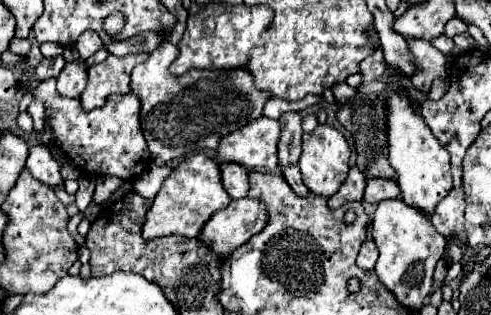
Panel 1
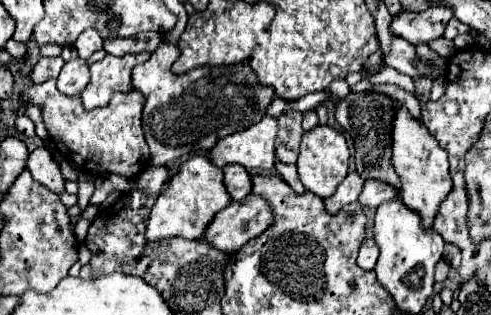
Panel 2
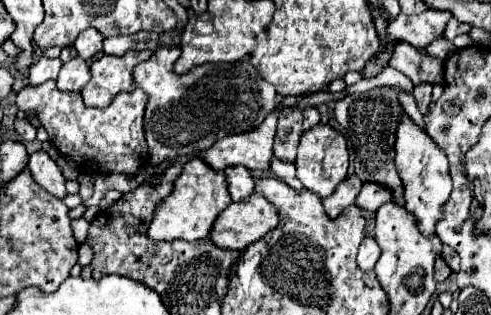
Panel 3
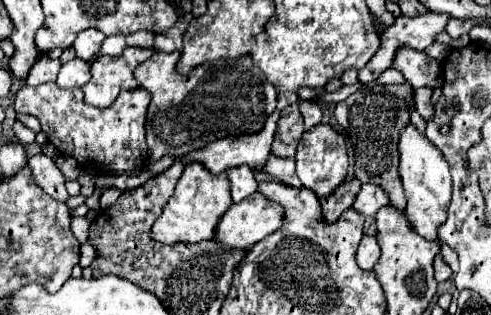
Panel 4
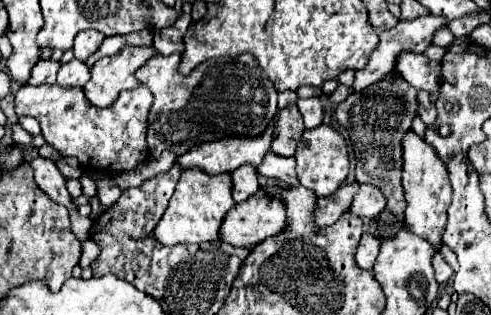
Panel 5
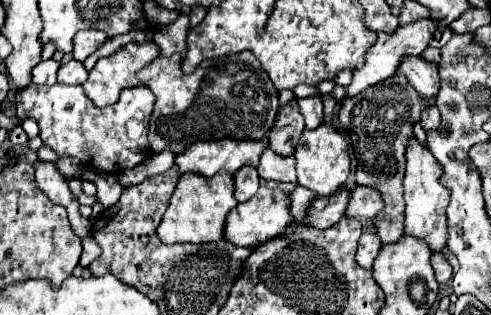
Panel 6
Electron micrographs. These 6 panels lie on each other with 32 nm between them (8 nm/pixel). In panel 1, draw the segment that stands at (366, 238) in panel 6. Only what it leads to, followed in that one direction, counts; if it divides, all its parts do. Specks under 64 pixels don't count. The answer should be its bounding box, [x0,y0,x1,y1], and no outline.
[356,238,378,270]

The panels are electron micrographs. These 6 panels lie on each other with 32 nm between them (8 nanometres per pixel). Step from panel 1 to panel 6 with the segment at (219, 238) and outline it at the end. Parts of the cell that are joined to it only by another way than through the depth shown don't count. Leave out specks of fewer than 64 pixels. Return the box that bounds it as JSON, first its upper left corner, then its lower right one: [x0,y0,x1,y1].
[224,186,292,246]

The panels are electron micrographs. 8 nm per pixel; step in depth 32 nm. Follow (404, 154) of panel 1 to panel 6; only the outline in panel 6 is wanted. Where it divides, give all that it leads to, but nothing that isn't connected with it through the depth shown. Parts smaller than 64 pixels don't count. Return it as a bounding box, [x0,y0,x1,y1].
[404,138,448,252]

